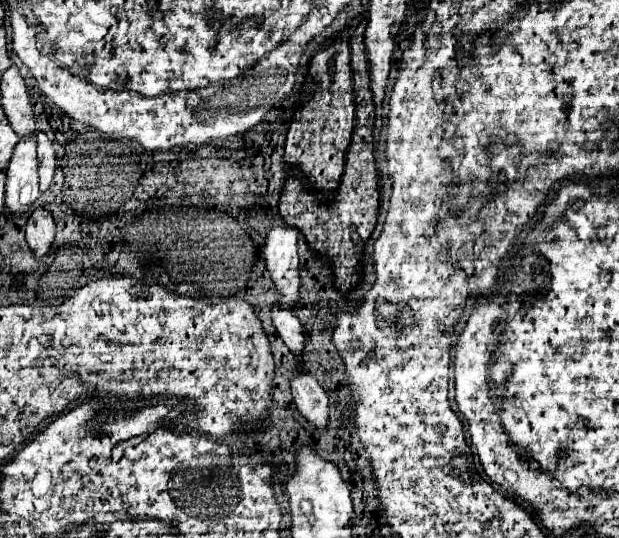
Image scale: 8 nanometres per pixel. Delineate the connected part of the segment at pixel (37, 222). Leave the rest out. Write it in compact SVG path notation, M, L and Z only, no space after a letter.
M36 208L26 224L26 240L36 258L48 254L56 238L56 224L44 208Z

